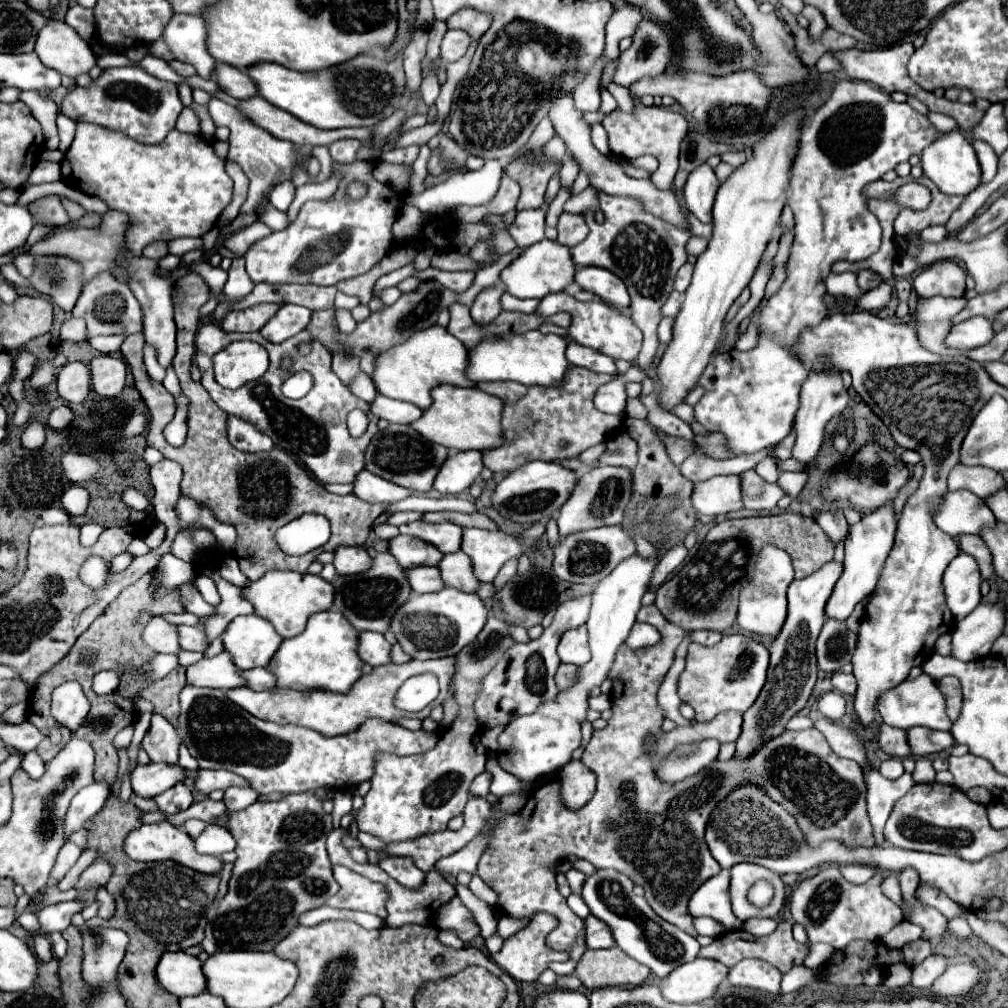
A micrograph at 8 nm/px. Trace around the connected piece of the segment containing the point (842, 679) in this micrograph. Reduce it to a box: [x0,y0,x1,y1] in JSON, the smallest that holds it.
[832,673,856,695]

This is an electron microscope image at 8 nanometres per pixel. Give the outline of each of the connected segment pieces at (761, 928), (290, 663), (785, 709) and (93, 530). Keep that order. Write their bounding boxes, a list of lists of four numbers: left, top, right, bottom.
[[744,919,778,937],[266,609,362,693],[736,563,842,757],[80,523,104,547]]

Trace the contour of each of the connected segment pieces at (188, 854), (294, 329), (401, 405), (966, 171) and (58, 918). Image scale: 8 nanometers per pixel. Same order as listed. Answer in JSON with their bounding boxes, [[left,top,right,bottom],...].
[[124,821,222,873],[262,305,312,343],[370,395,422,425],[920,131,982,197],[38,899,84,935]]

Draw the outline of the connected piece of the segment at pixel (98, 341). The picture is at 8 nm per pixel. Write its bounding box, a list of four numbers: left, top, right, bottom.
[90,335,124,353]

